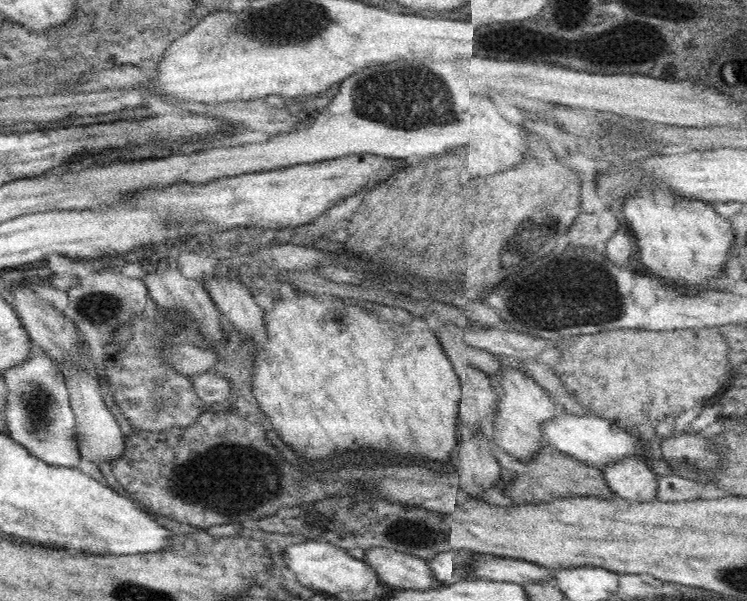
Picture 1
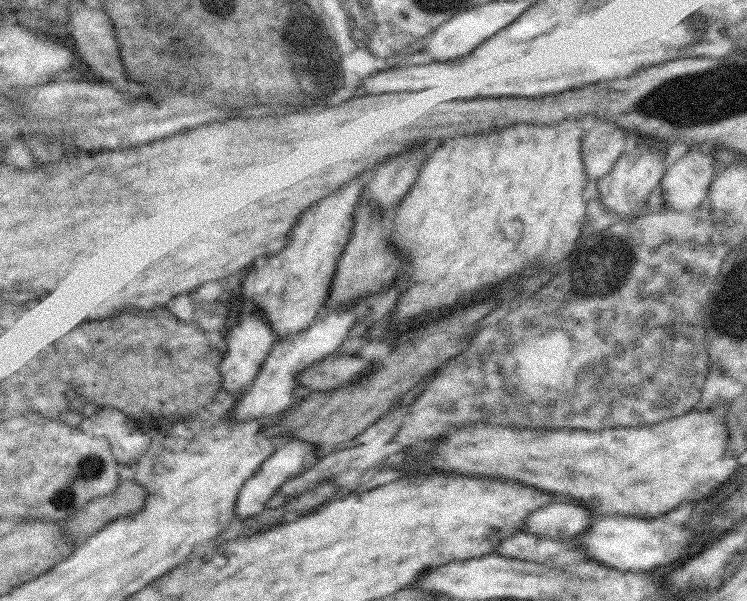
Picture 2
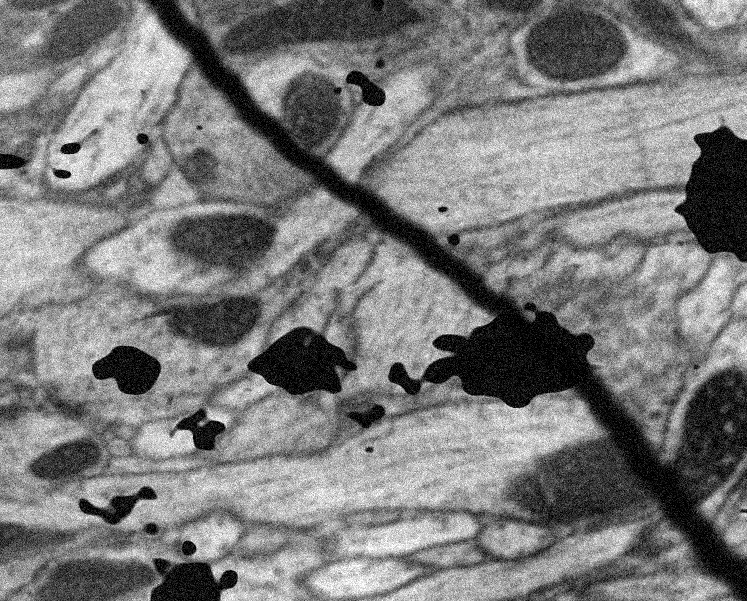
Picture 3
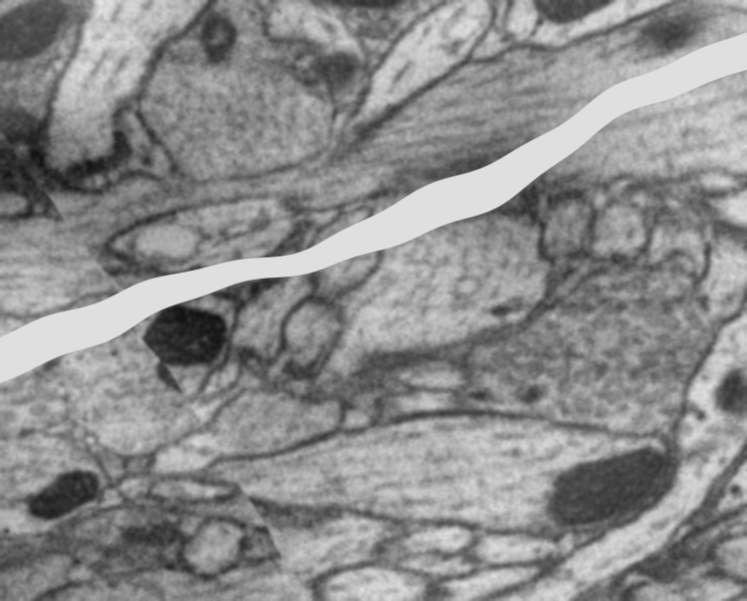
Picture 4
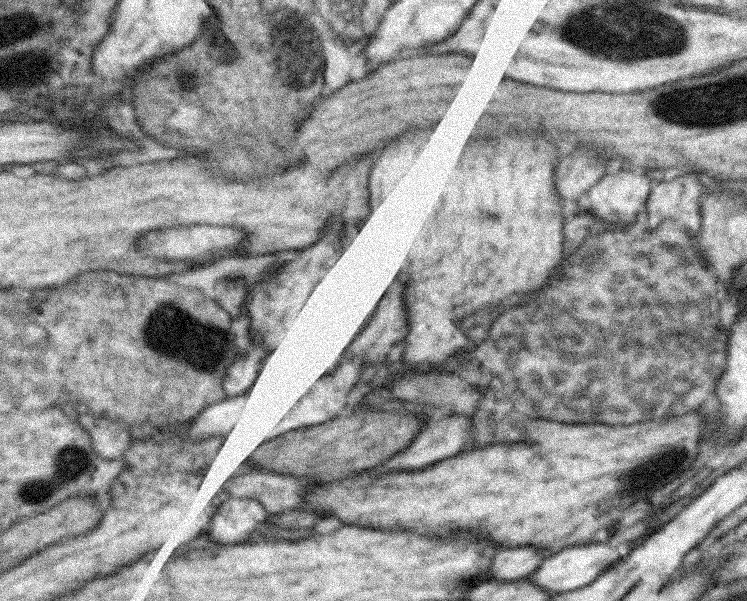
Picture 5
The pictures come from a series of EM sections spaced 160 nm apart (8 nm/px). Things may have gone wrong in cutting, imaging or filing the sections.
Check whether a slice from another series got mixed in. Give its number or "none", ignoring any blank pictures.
none

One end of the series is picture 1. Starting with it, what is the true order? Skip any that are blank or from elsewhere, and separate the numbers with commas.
1, 3, 4, 5, 2

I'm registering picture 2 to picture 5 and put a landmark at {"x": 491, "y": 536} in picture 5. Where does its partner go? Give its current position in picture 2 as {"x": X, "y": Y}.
{"x": 486, "y": 498}

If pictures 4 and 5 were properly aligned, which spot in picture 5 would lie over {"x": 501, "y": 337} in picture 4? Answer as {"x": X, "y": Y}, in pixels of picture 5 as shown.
{"x": 519, "y": 327}

